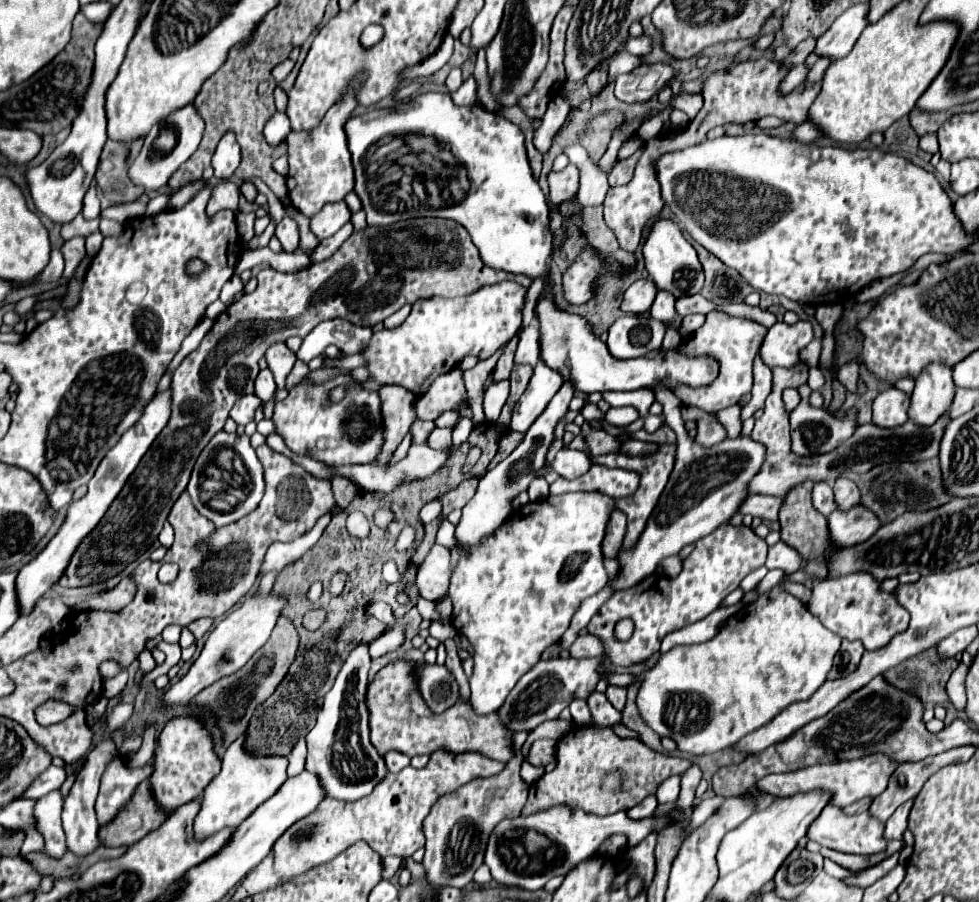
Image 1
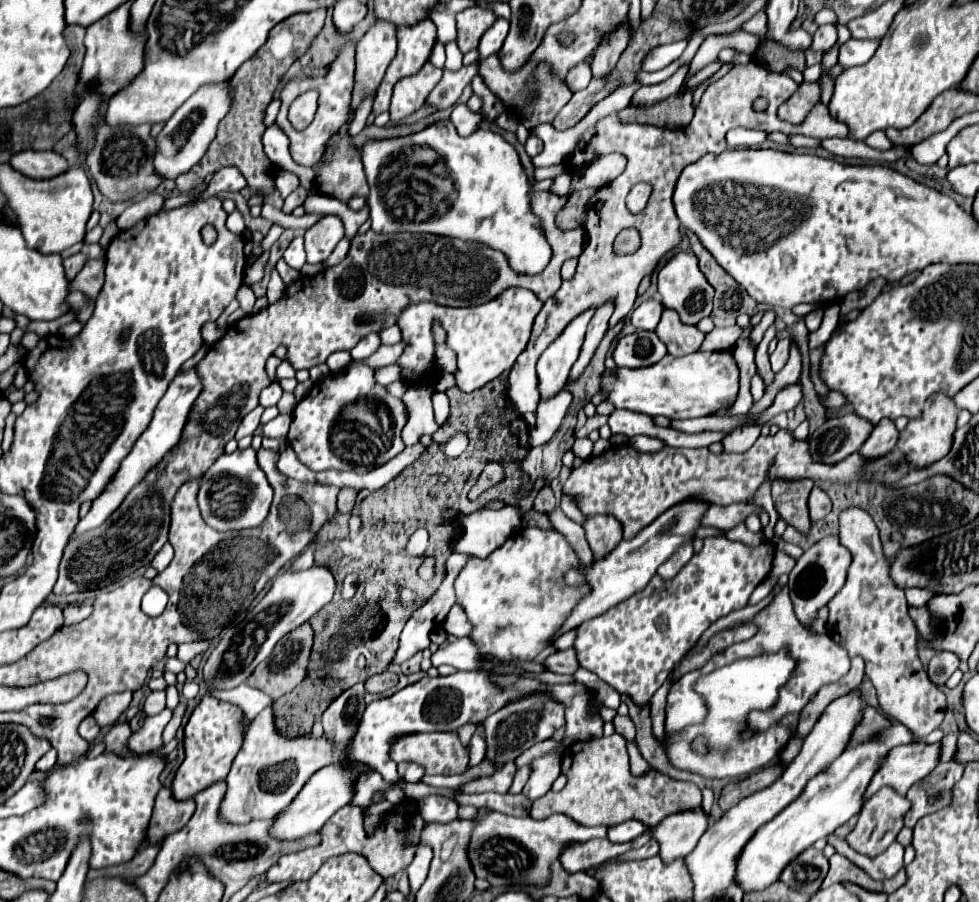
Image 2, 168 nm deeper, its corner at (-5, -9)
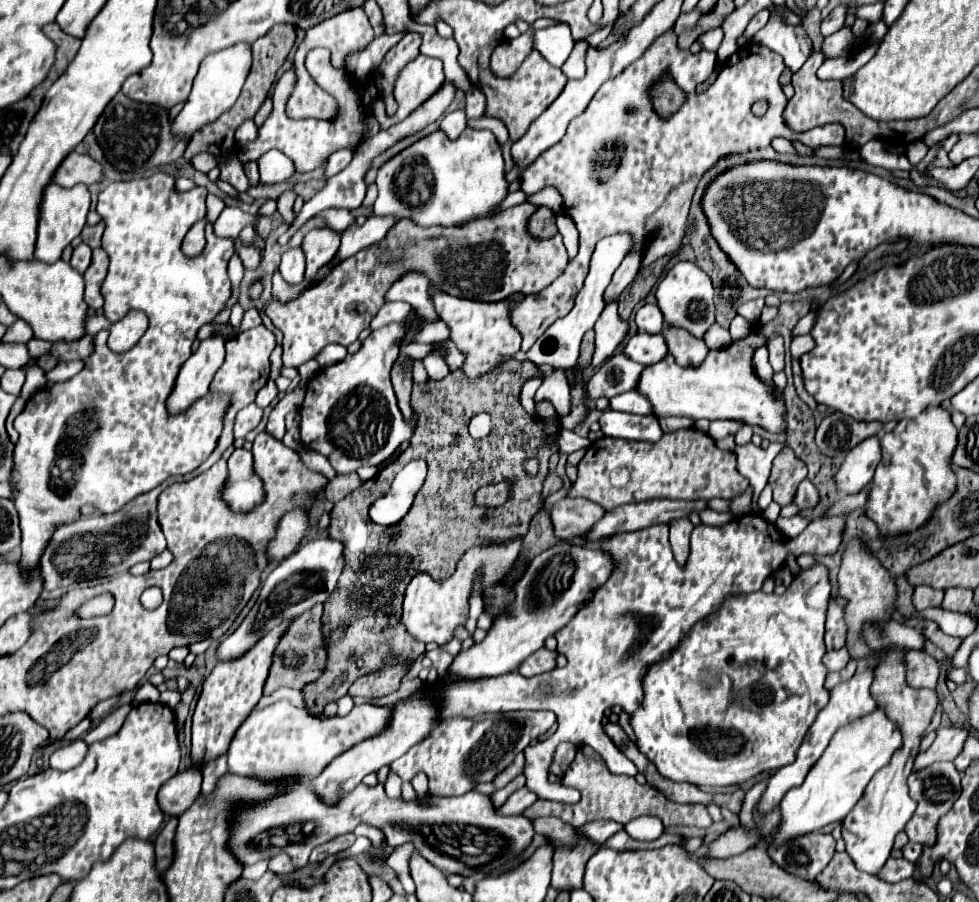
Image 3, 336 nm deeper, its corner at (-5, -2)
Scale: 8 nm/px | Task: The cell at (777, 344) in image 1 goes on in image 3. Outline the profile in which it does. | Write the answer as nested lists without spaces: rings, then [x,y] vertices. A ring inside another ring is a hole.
[[[775,335],[767,341],[769,347],[769,363],[775,371],[783,371],[785,369],[785,345],[783,345],[783,337]]]

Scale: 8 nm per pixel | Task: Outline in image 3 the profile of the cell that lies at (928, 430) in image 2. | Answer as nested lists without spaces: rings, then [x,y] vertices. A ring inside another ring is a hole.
[[[931,405],[913,419],[903,419],[899,425],[881,437],[883,459],[875,469],[867,515],[879,525],[881,533],[907,533],[927,521],[933,509],[955,491],[955,475],[951,471],[951,455],[957,445],[957,429],[951,415],[941,405]]]

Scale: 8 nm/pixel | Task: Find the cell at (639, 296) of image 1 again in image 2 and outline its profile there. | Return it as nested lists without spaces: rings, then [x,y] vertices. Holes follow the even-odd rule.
[[[647,300],[647,302],[641,302],[633,314],[631,314],[631,322],[637,330],[649,330],[653,332],[659,324],[659,318],[661,318],[661,312],[663,312],[663,306],[661,302],[657,300]]]

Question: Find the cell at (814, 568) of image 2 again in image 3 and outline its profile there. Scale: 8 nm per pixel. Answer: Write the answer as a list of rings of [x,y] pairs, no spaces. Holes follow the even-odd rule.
[[[817,561],[813,567],[801,569],[793,577],[791,585],[787,587],[787,591],[783,595],[767,595],[763,591],[755,591],[751,595],[727,599],[727,603],[723,603],[723,607],[715,615],[709,615],[707,619],[699,621],[691,629],[691,635],[687,635],[687,639],[683,639],[683,643],[671,653],[669,659],[663,659],[663,661],[649,667],[647,675],[643,677],[645,699],[643,699],[641,707],[635,713],[631,713],[631,727],[637,735],[639,749],[657,765],[657,769],[663,777],[673,779],[673,781],[687,781],[687,783],[693,783],[693,785],[711,785],[711,787],[715,787],[715,785],[735,785],[735,783],[743,783],[743,781],[755,777],[761,771],[773,773],[773,771],[781,769],[783,765],[787,765],[795,759],[807,729],[815,721],[821,707],[829,701],[829,691],[823,685],[827,669],[821,663],[821,657],[825,655],[823,629],[825,629],[825,613],[827,613],[829,601],[831,601],[829,569],[823,563]]]

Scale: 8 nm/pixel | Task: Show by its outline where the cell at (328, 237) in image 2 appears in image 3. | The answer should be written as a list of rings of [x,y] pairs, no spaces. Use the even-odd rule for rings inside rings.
[[[331,227],[311,229],[303,237],[301,247],[307,257],[307,271],[305,271],[307,281],[313,281],[317,271],[335,257],[335,253],[339,249],[339,239],[341,239],[341,235]]]

